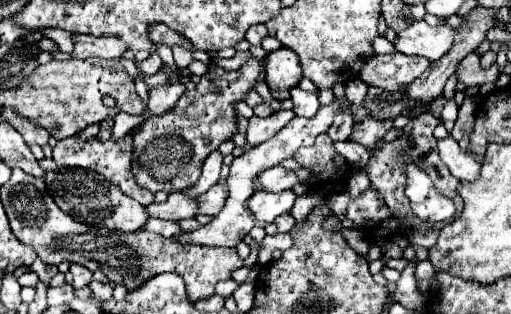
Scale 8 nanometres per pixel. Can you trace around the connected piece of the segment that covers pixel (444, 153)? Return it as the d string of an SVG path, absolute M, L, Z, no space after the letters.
M453 137L439 141L439 155L459 181L475 181L479 177L481 163L469 151L463 151Z

